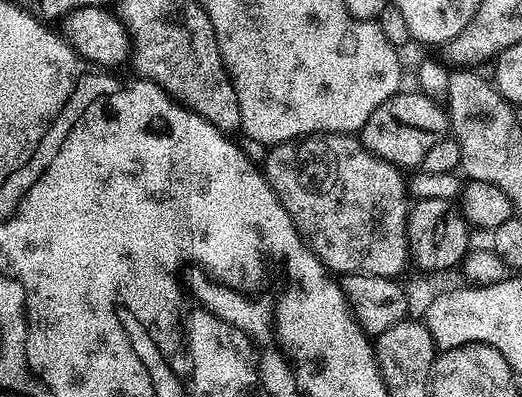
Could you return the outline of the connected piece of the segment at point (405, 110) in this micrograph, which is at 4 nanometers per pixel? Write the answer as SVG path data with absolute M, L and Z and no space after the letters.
M401 90L392 95L374 113L370 113L370 121L358 132L361 145L370 149L382 161L390 161L401 169L416 169L423 164L426 152L437 141L442 141L449 134L447 110L437 100L419 90Z

